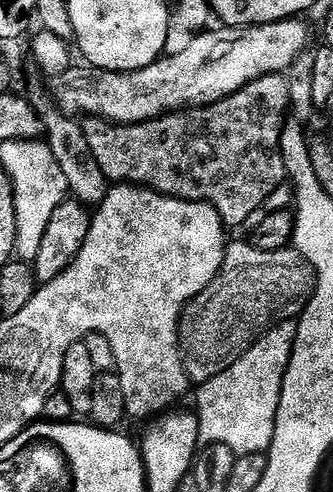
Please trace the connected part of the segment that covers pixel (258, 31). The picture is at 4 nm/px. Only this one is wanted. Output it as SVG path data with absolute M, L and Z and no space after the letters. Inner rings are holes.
M292 18L276 24L258 24L252 28L228 28L218 26L212 32L203 32L195 36L180 52L164 55L149 66L132 72L110 72L104 68L73 66L65 74L50 77L54 103L68 114L80 114L84 117L100 116L110 124L140 124L146 120L156 120L168 112L181 112L188 108L204 108L207 104L221 102L221 98L233 95L262 76L274 76L286 73L302 52L308 51L311 32L307 29L306 19Z

